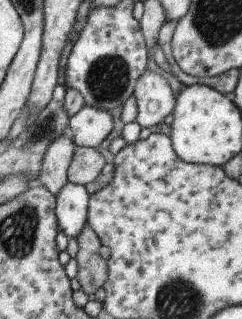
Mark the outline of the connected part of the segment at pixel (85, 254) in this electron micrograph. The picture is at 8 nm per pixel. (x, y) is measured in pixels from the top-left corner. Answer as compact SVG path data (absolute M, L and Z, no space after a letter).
M87 223L82 231L77 235L78 252L77 259L78 271L76 278L78 279L82 291L94 298L94 293L103 287L108 275L108 264L99 249L101 241L97 233L93 231L90 224Z

